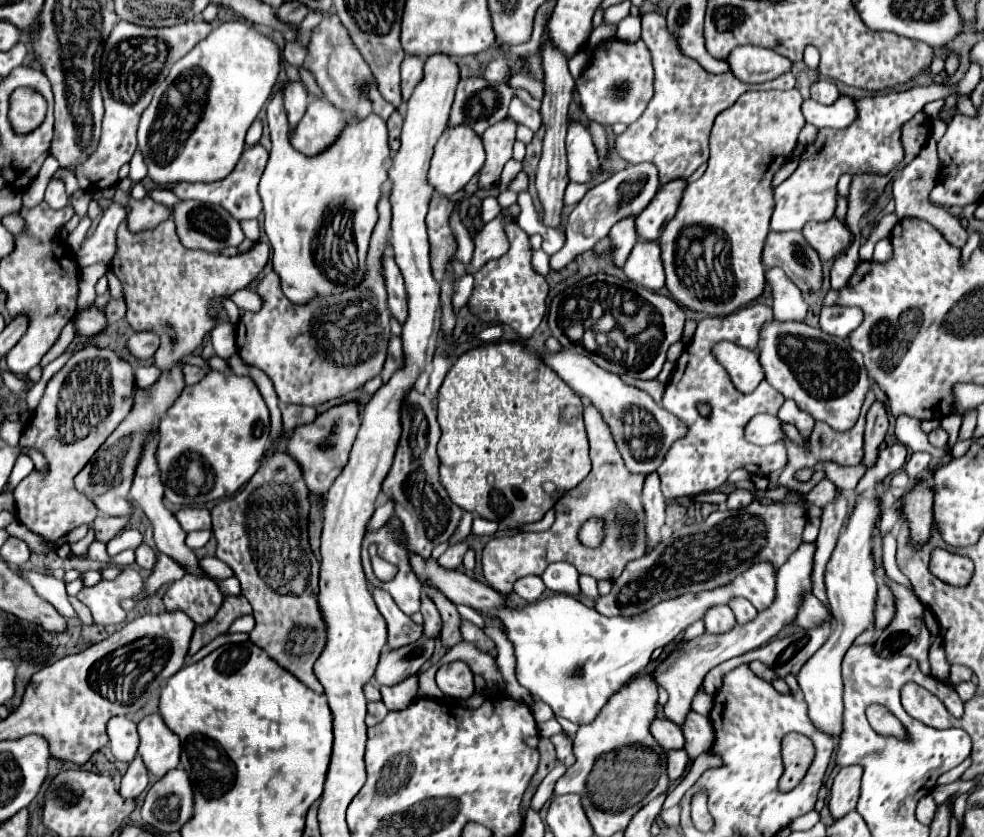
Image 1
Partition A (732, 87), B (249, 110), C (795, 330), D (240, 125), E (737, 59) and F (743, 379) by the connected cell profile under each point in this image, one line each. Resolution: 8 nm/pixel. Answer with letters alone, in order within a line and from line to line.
A
B D
C
E
F

